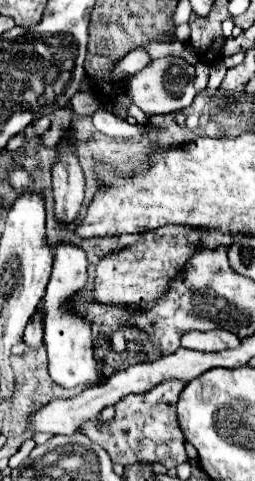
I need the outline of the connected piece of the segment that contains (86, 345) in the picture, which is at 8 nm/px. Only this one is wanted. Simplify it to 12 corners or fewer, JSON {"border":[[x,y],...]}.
{"border":[[55,248],[45,292],[45,348],[59,386],[99,382],[87,316],[69,298],[87,282],[87,256]]}

